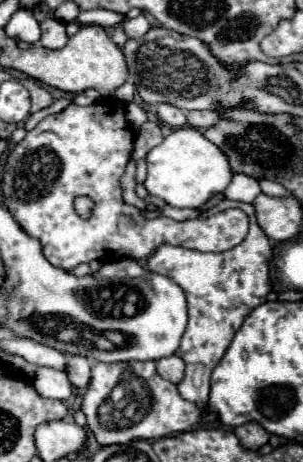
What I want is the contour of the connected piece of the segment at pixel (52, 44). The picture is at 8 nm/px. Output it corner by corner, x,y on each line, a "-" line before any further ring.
47,17
41,23
41,41
43,47
47,49
61,49
67,43
67,33
65,33
65,23
61,23
59,19

